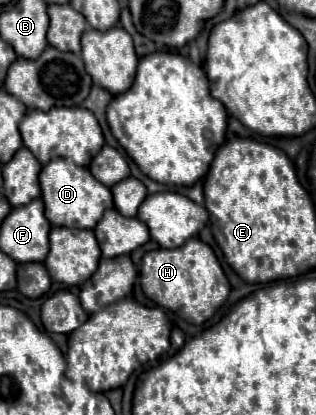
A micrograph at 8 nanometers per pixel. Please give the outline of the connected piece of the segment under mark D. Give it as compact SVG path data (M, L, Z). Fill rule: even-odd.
M54 159L40 171L40 187L42 199L46 205L46 217L56 227L70 229L94 229L94 225L102 219L106 209L112 209L112 193L106 185L96 181L86 167L74 165L66 159Z

